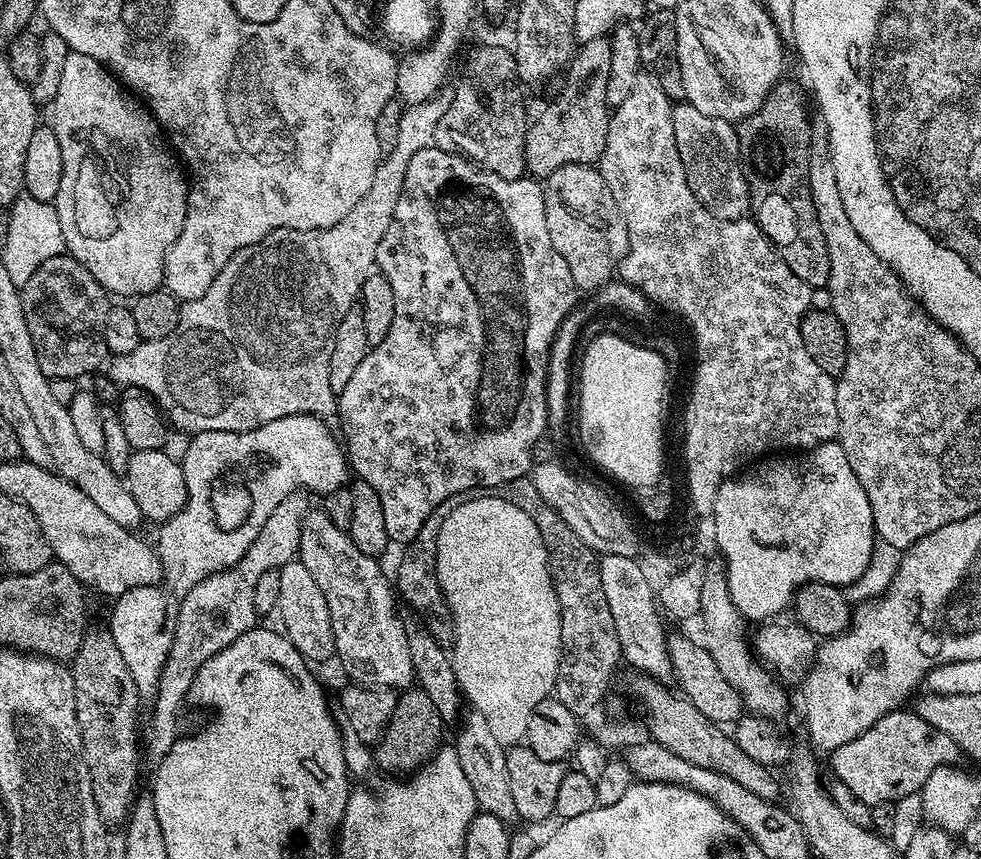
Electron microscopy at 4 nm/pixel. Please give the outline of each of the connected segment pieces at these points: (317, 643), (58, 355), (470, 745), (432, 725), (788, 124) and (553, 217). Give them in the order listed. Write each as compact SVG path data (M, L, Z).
M298 558L282 565L279 570L282 583L278 594L278 617L284 623L284 635L301 652L305 661L313 665L333 659L336 656L336 643L334 626L330 622L330 606L326 606L326 594L322 594L318 582L314 582L314 574L310 574L310 570L306 570Z
M67 254L50 258L30 274L30 282L24 284L20 297L34 350L38 350L38 362L48 377L76 380L105 363L109 355L106 314L110 296L86 266Z
M475 710L469 711L459 721L460 729L456 732L454 747L458 754L458 762L462 762L462 774L466 774L466 779L470 781L470 786L474 790L477 809L481 812L494 814L494 818L505 822L512 822L517 819L514 797L510 794L510 778L506 774L506 748L505 745L490 734L490 726L482 714Z
M409 686L399 693L392 708L392 716L385 726L383 734L374 744L375 767L385 768L392 774L412 774L422 764L428 763L441 747L440 735L446 728L446 722L438 714L434 702L419 686Z
M781 82L772 89L772 93L762 102L754 114L747 116L739 125L740 147L746 150L746 156L752 159L754 176L754 219L770 243L776 245L778 254L813 290L824 290L830 278L830 250L826 250L826 238L822 238L822 226L814 210L808 181L808 147L812 144L813 125L808 124L808 108L800 97L798 89L787 82Z
M567 164L551 172L543 181L542 187L550 242L554 242L554 250L558 250L562 258L566 258L566 266L570 266L570 274L577 289L597 290L604 287L617 275L628 252L628 227L624 215L618 210L618 202L614 202L614 194L610 194L610 186L606 186L606 178L602 178L599 167L590 164Z

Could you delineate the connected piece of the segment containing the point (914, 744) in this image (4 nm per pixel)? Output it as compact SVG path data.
M897 710L878 718L878 722L870 726L870 730L861 732L854 739L843 741L838 747L831 749L833 772L831 775L848 786L854 798L870 806L895 802L901 800L903 796L917 795L936 767L955 765L959 761L958 758L961 759L960 747L950 738L946 738L942 730L934 730L934 726L930 726L930 722L916 715L915 711L904 711Z

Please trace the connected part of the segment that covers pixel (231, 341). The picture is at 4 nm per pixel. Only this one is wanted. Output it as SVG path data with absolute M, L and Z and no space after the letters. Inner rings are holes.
M441 90L430 99L422 101L421 104L408 104L405 107L405 112L400 116L400 121L396 124L396 141L393 142L392 149L389 152L387 149L386 155L381 159L378 170L374 174L374 182L370 182L370 190L366 190L366 198L362 198L362 202L358 202L358 206L354 206L354 210L350 210L350 214L346 214L346 218L342 218L342 222L338 222L338 226L330 226L322 230L279 228L266 234L266 238L235 252L230 258L230 262L226 262L226 266L222 266L218 278L214 278L214 282L210 282L210 290L206 290L206 294L202 294L202 298L185 300L181 303L178 326L174 326L174 330L170 334L166 334L166 338L145 340L134 350L130 350L130 354L111 357L107 368L109 367L108 372L112 375L113 382L121 384L121 389L124 390L139 390L148 393L166 413L167 419L175 427L177 424L178 427L185 428L188 434L209 432L210 430L245 432L246 430L254 430L258 426L266 426L266 422L274 422L287 416L328 418L331 412L333 415L338 408L338 394L330 386L330 353L334 351L334 338L338 330L338 322L342 322L342 318L346 318L346 314L357 303L366 278L376 268L378 242L382 242L382 234L386 234L386 230L390 226L390 218L394 218L394 210L398 207L398 198L402 198L402 182L406 182L406 169L410 166L410 158L414 158L414 154L418 154L418 150L429 147L435 141L438 118L442 118L442 114L446 114L446 106L450 106L451 101L452 92Z

